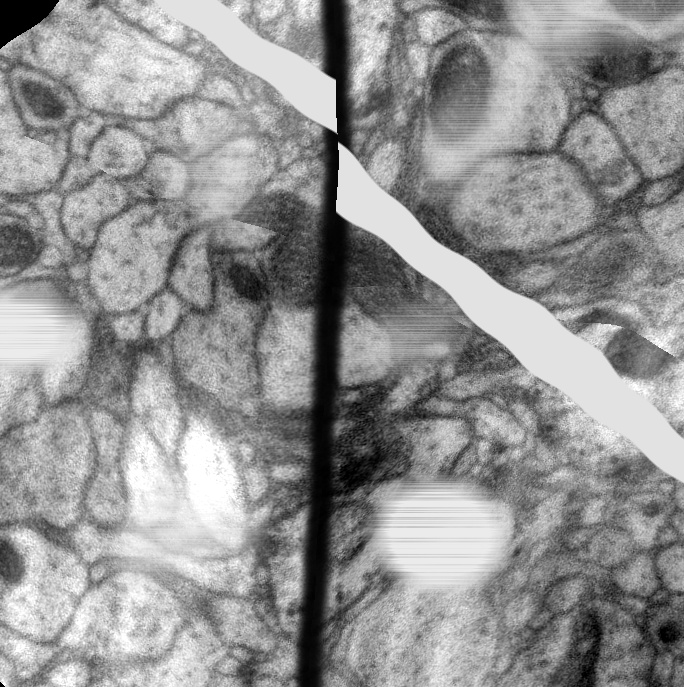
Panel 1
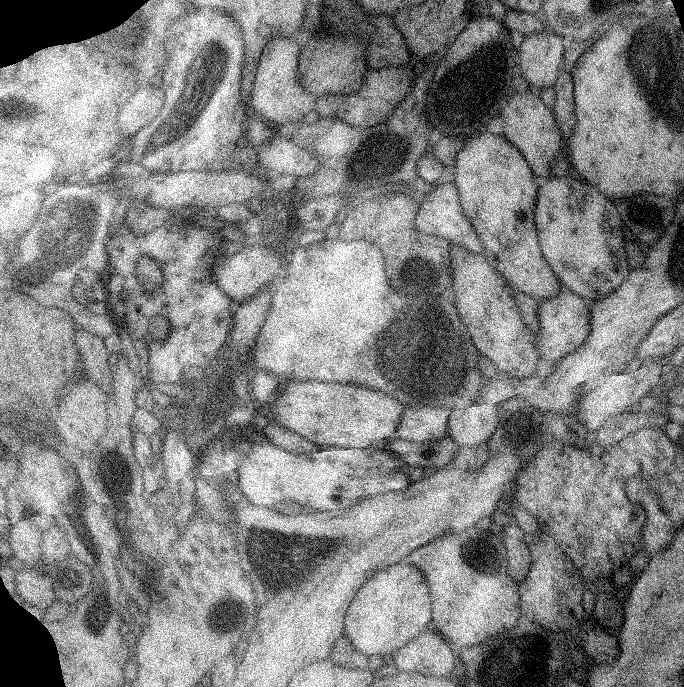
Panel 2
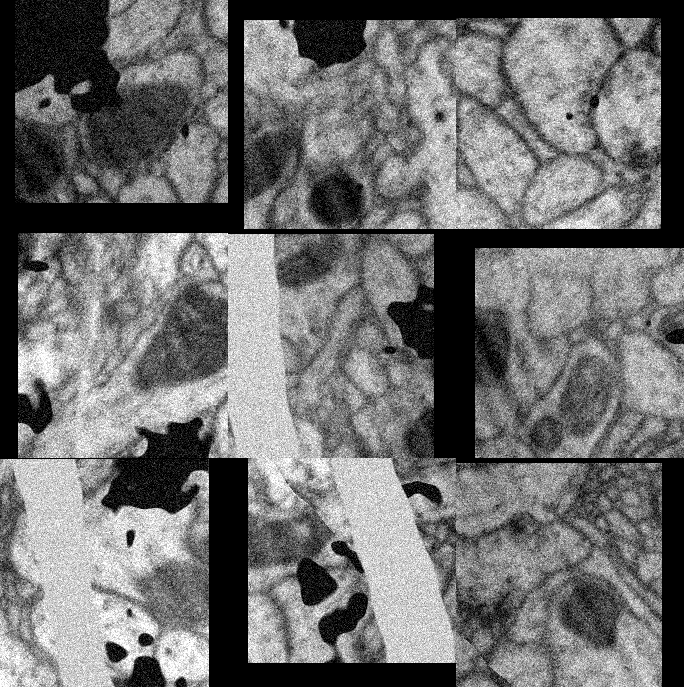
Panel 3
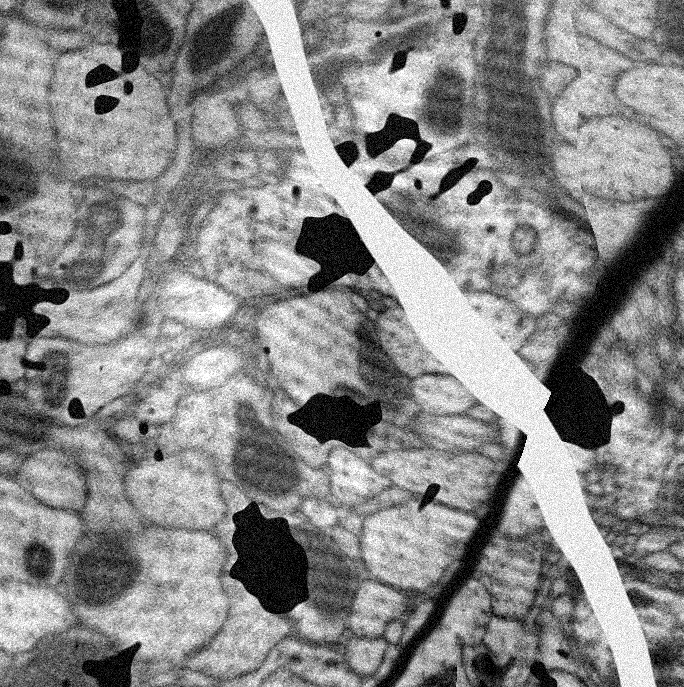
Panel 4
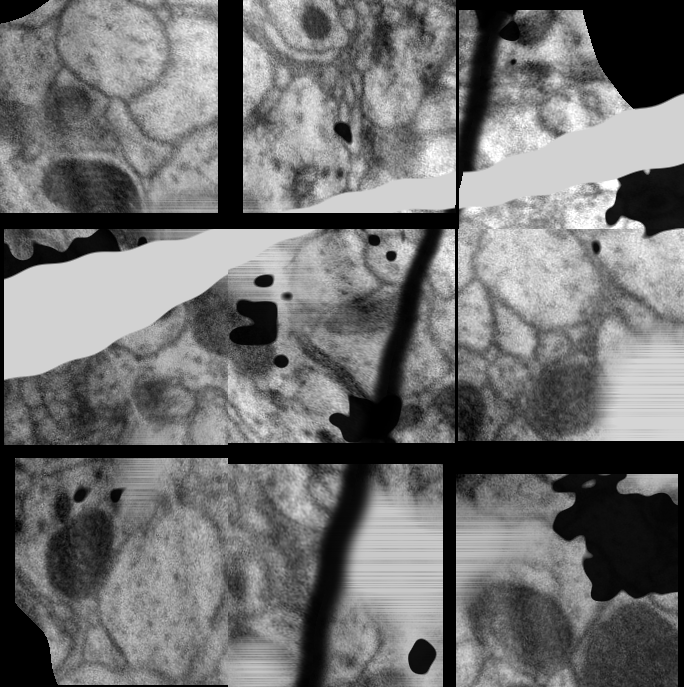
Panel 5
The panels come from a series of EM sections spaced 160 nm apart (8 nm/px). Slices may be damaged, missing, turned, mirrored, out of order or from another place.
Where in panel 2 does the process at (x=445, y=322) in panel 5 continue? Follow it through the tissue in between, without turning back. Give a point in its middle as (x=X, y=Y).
(x=442, y=214)

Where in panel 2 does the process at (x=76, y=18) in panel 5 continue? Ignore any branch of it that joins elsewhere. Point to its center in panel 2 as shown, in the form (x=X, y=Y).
(x=394, y=607)

